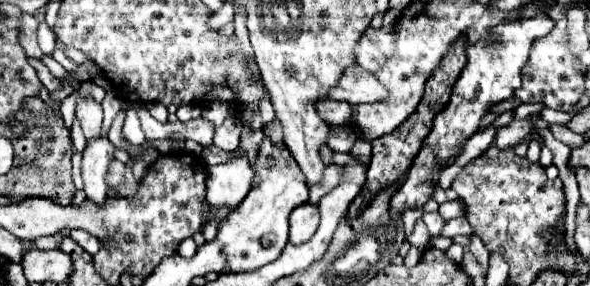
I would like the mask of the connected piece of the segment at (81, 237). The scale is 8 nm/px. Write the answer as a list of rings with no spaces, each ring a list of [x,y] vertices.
[[[73,229],[73,231],[71,231],[71,237],[73,237],[87,253],[91,253],[91,255],[95,255],[95,253],[99,251],[99,247],[101,247],[99,241],[97,241],[91,233],[85,233],[83,229]]]

